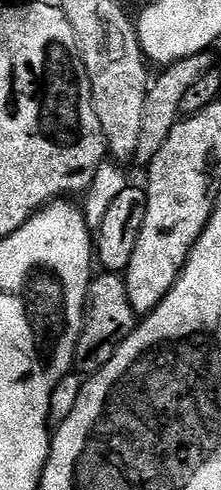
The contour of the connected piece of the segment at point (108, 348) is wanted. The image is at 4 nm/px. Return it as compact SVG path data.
M98 272L90 279L86 297L86 316L82 319L82 331L76 340L73 369L79 375L95 374L120 348L120 344L130 335L136 325L136 315L128 300L126 279L122 274Z

